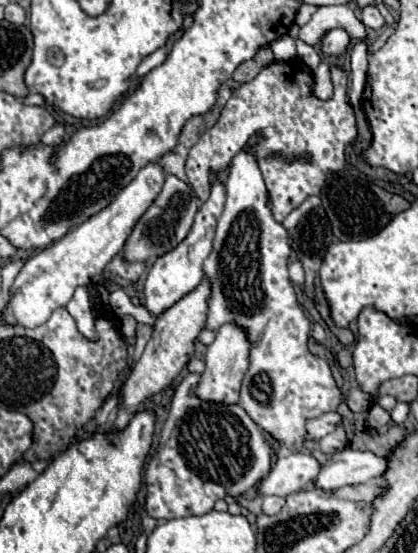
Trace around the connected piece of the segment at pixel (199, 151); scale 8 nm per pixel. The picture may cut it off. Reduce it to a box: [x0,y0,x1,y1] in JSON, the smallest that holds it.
[185,58,357,222]

